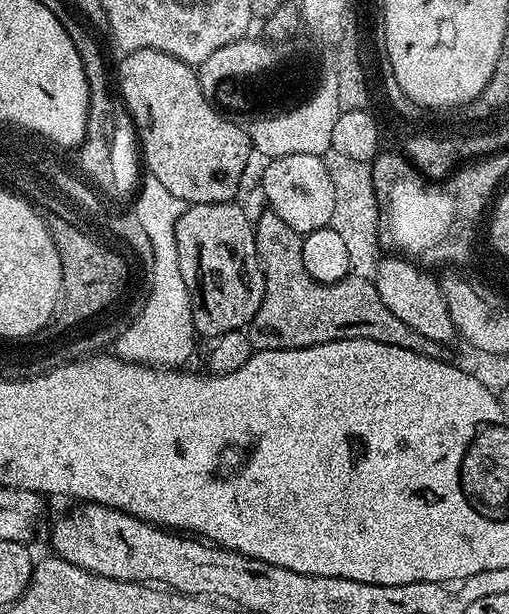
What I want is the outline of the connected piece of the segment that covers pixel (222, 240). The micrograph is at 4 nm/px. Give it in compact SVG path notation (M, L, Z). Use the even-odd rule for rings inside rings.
M240 202L194 203L186 206L175 229L175 245L179 245L179 269L191 297L193 327L198 336L216 337L223 333L248 328L255 317L265 292L265 278L255 249L254 220L240 207Z

